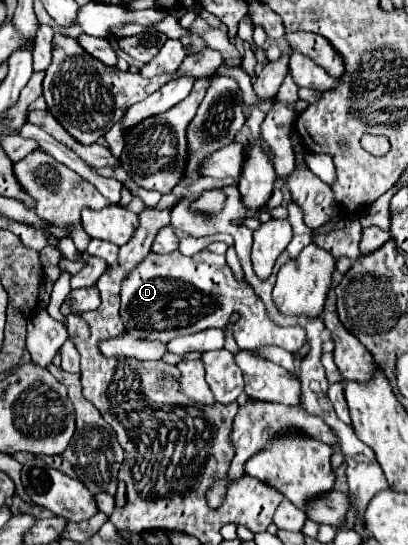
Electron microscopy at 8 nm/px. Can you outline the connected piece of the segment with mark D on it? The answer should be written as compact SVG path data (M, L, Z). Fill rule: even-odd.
M207 248L193 256L183 256L179 250L169 254L149 252L147 260L133 268L127 274L127 280L123 280L121 318L127 334L141 340L169 342L177 336L195 334L207 328L225 328L233 312L239 312L240 316L233 330L240 349L277 344L287 352L295 352L305 344L303 328L281 328L273 324L253 288L247 282L237 282L225 262L225 256Z

